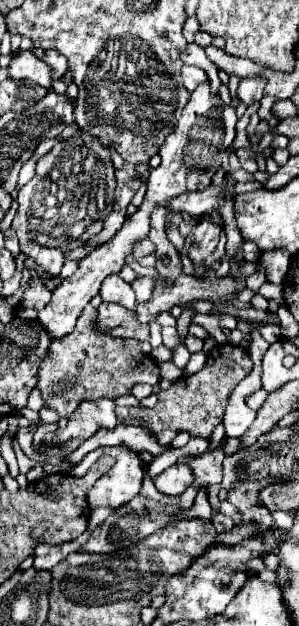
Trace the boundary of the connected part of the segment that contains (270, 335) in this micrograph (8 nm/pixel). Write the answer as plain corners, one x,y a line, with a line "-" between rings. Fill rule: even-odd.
263,324
261,326
261,336
271,344
275,340
281,338
281,332
279,332
279,326
277,324

